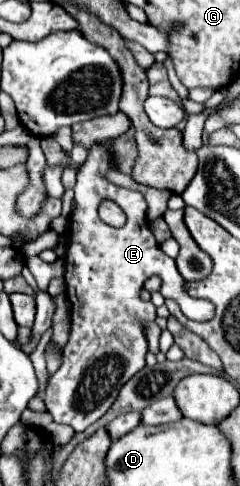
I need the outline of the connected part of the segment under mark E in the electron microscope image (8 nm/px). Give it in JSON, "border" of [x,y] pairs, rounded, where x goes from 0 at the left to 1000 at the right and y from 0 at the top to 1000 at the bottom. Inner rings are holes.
{"border":[[[408,294],[375,307],[367,331],[333,344],[325,372],[308,385],[317,434],[292,447],[292,508],[275,521],[275,566],[267,566],[275,570],[275,603],[300,623],[300,677],[292,677],[283,710],[267,714],[267,726],[258,726],[258,751],[200,780],[200,796],[183,805],[192,842],[225,858],[225,866],[292,874],[317,891],[350,887],[367,874],[408,866],[467,837],[508,792],[608,751],[600,730],[617,722],[617,706],[600,693],[600,665],[625,665],[650,652],[642,628],[625,619],[583,615],[583,599],[592,599],[608,574],[625,574],[633,566],[667,570],[667,578],[675,578],[667,603],[683,611],[733,615],[758,644],[783,656],[867,660],[892,648],[892,632],[883,632],[883,623],[867,623],[867,615],[808,615],[808,611],[775,607],[775,599],[758,595],[767,574],[750,570],[742,553],[725,553],[733,549],[725,533],[692,529],[667,516],[633,475],[617,471],[600,401],[583,393],[483,385],[433,368],[433,356],[467,348],[467,323],[417,298],[425,294]],[[433,409],[467,409],[525,438],[525,463],[508,471],[475,471],[408,447],[408,426]]]}

